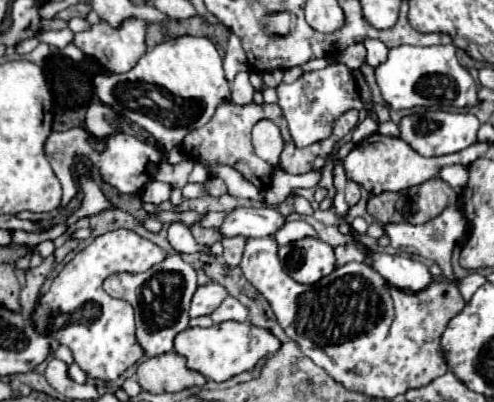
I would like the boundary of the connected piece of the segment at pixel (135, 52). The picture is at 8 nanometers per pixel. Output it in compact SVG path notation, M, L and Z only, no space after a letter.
M127 19L127 21L123 21L123 25L119 29L111 29L105 21L101 21L101 23L93 25L91 31L75 33L73 43L85 55L91 55L91 57L99 59L101 65L107 71L111 71L111 73L127 73L129 69L133 69L137 65L137 61L141 59L141 55L147 51L147 45L145 45L145 27L147 27L147 21L139 21L139 19Z

